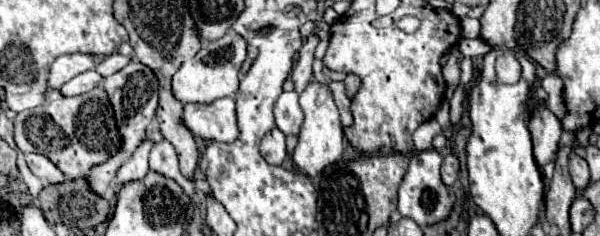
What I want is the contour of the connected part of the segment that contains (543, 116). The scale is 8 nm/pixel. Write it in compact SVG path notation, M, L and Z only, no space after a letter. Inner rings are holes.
M546 105L534 109L530 119L530 133L532 133L532 145L534 145L534 161L538 167L544 167L554 159L554 153L558 151L560 137L562 137L562 125L552 115Z

